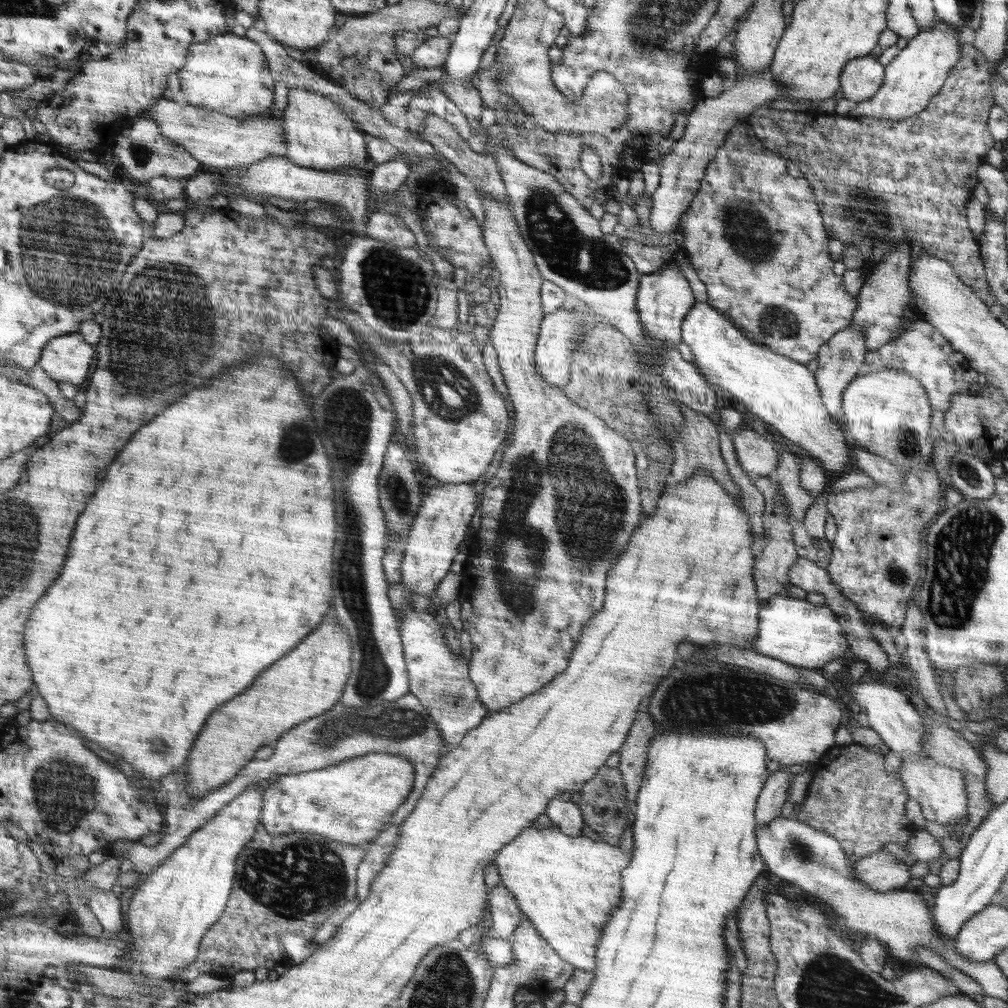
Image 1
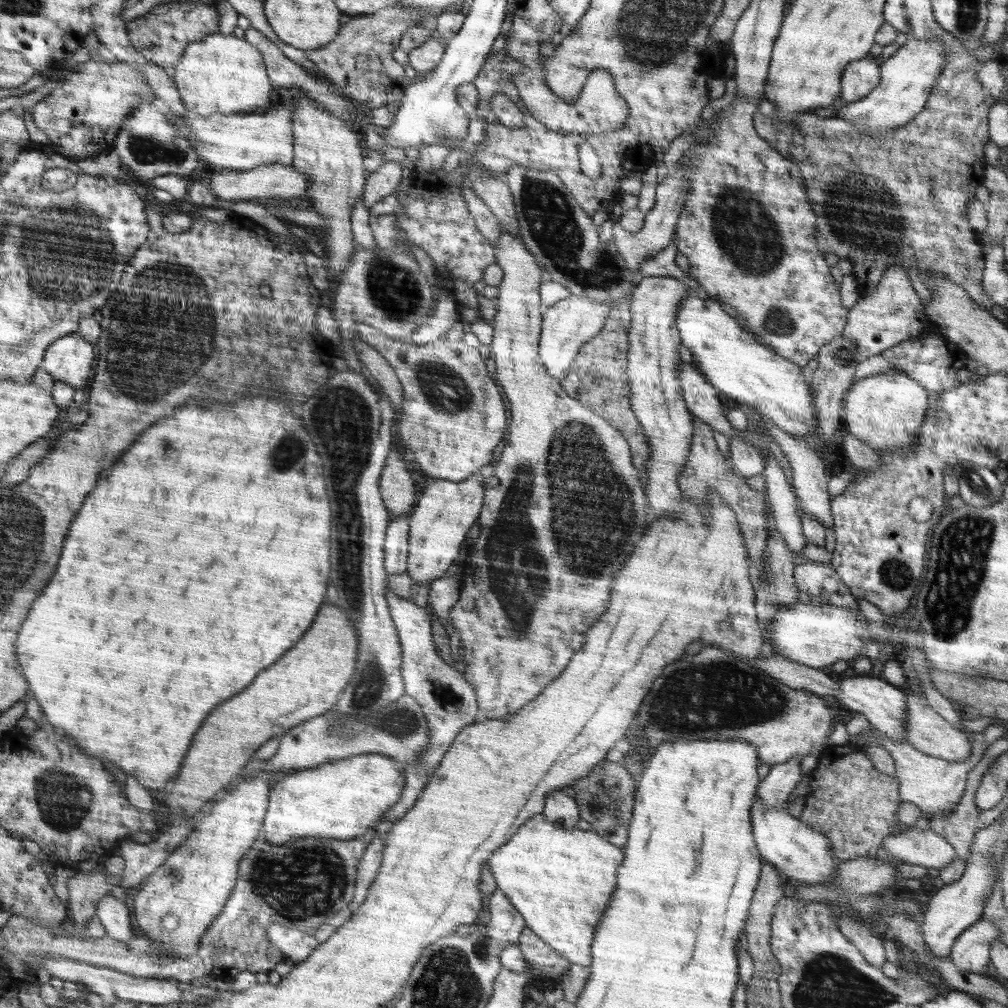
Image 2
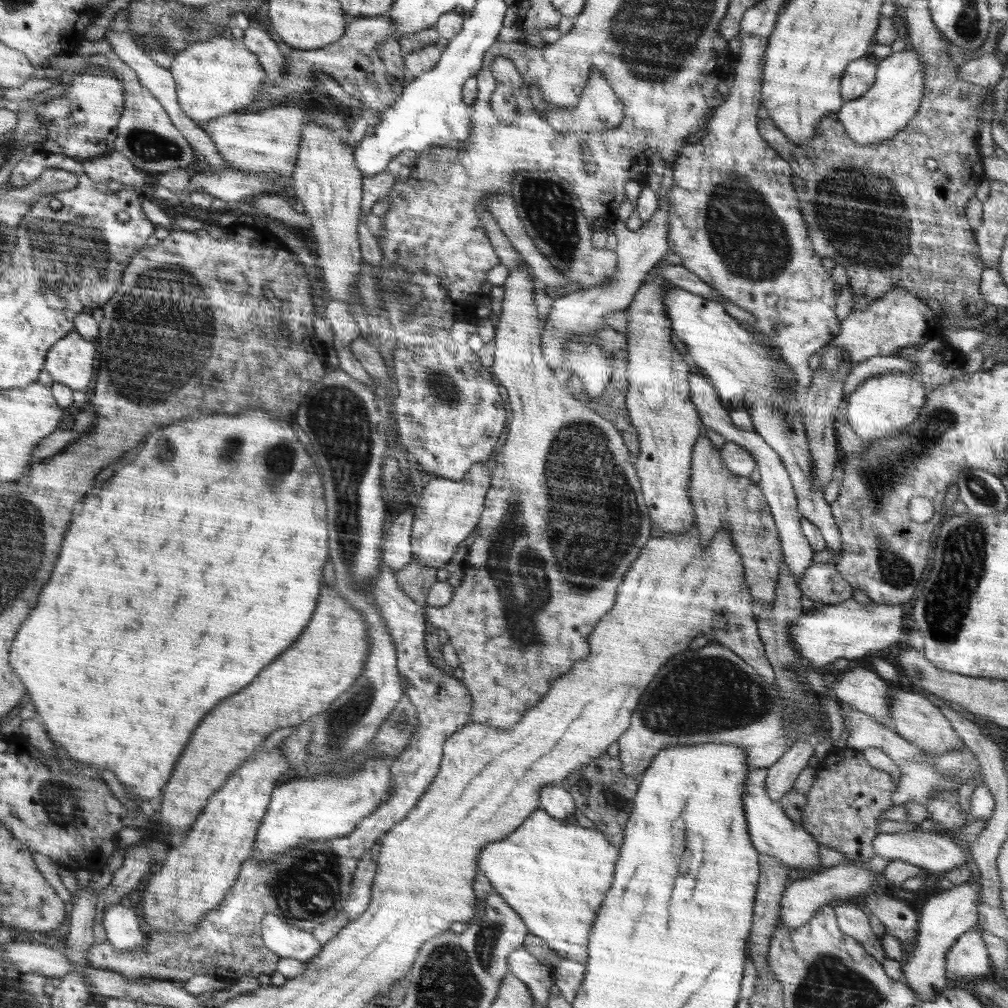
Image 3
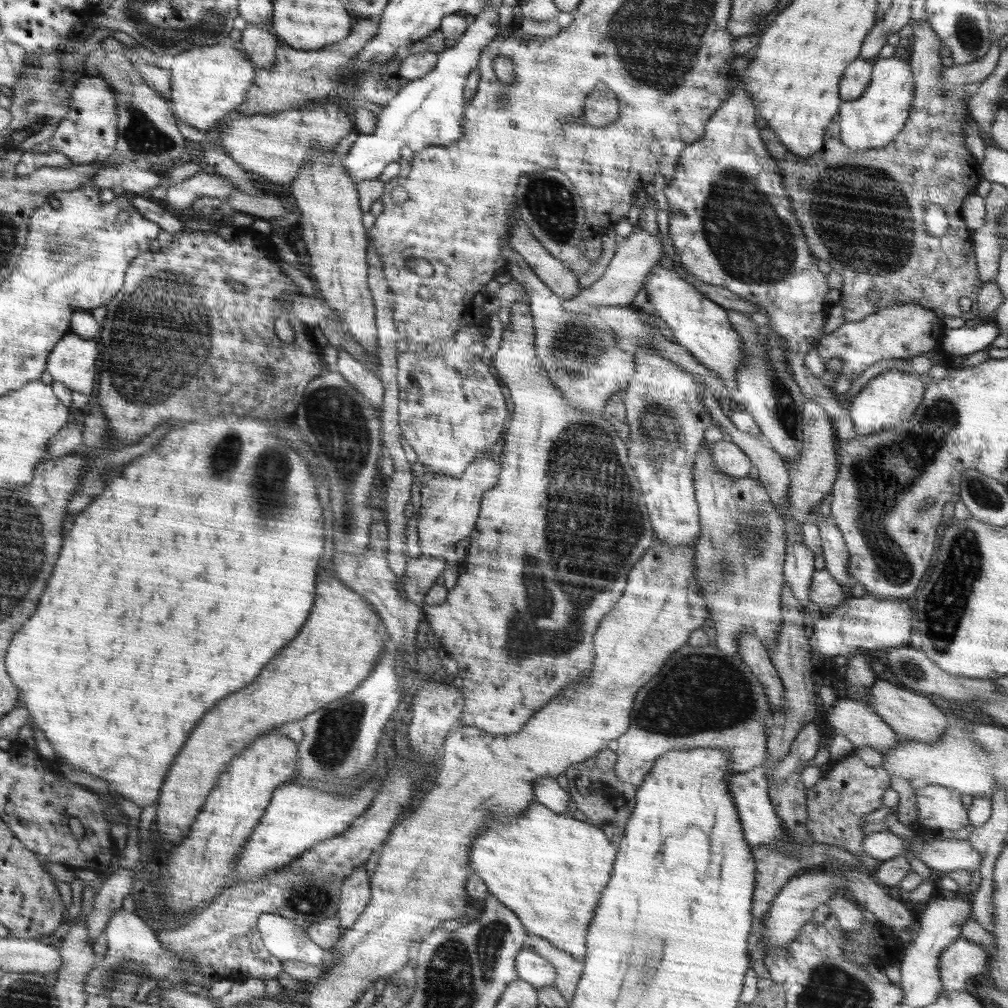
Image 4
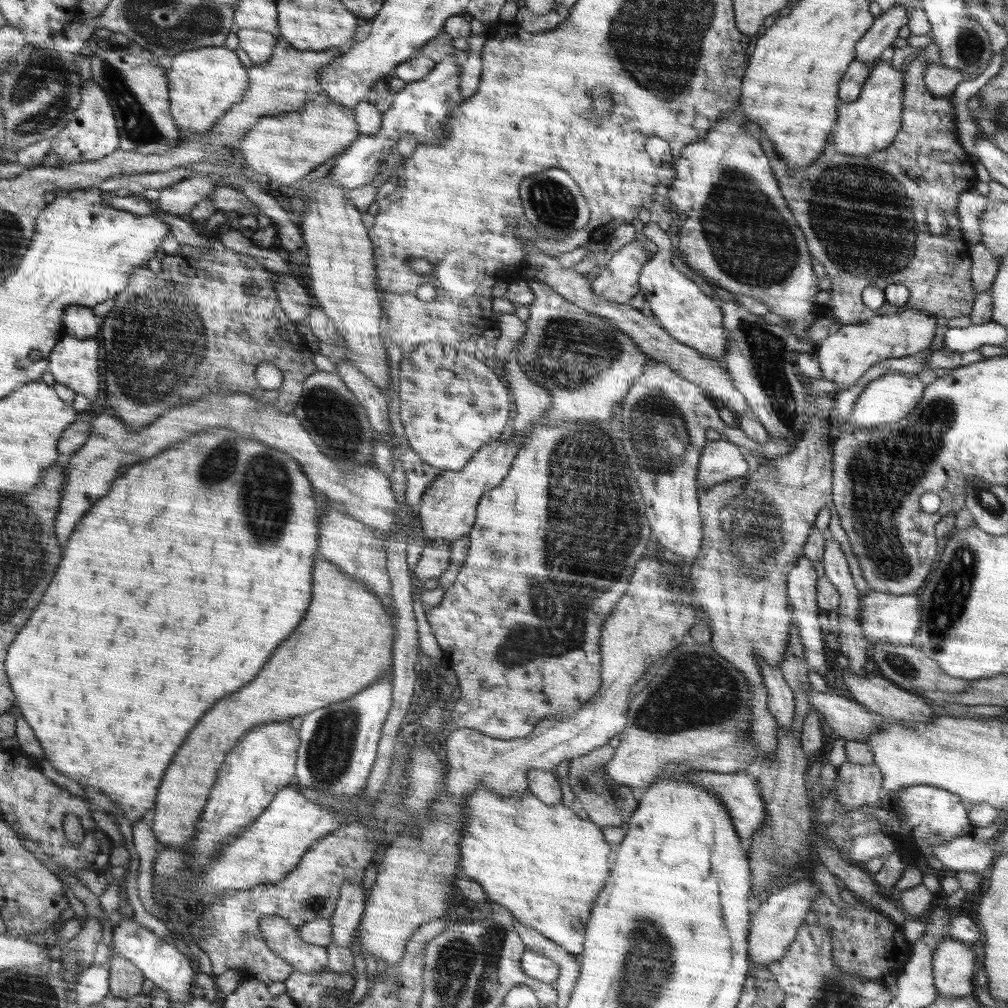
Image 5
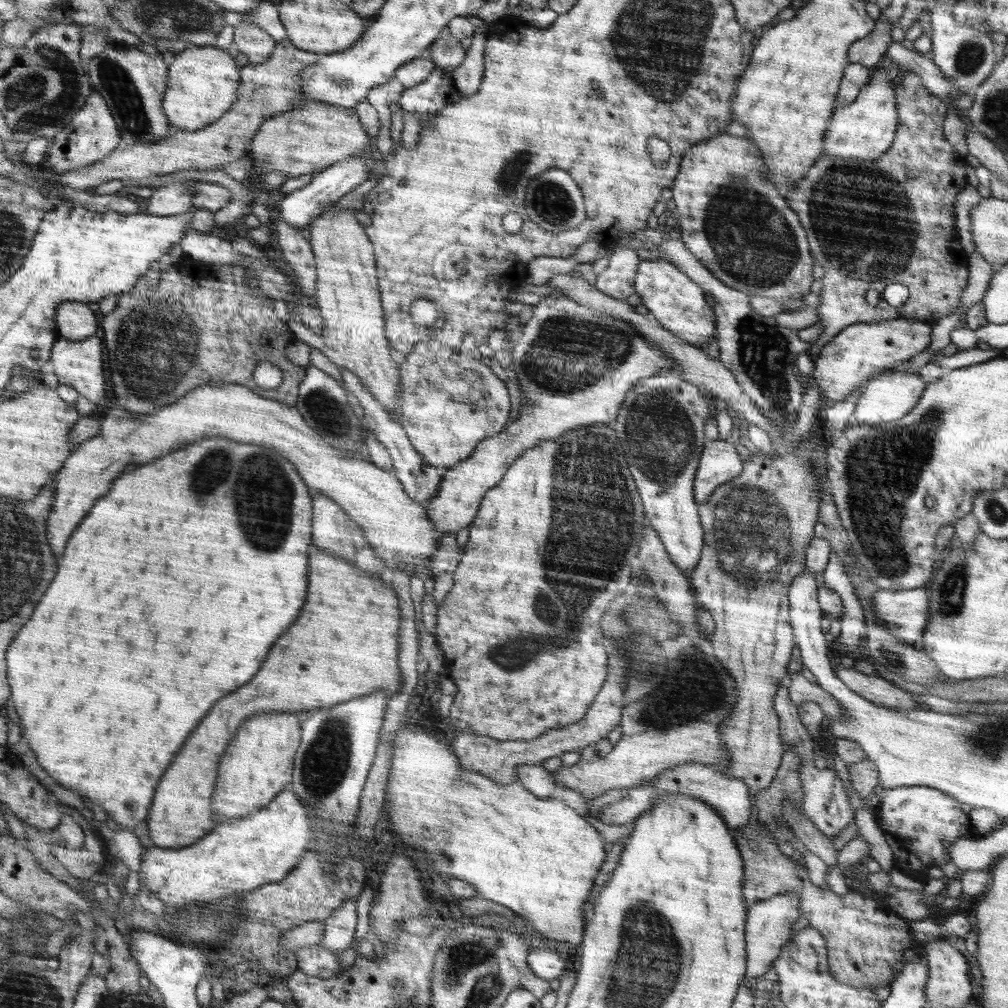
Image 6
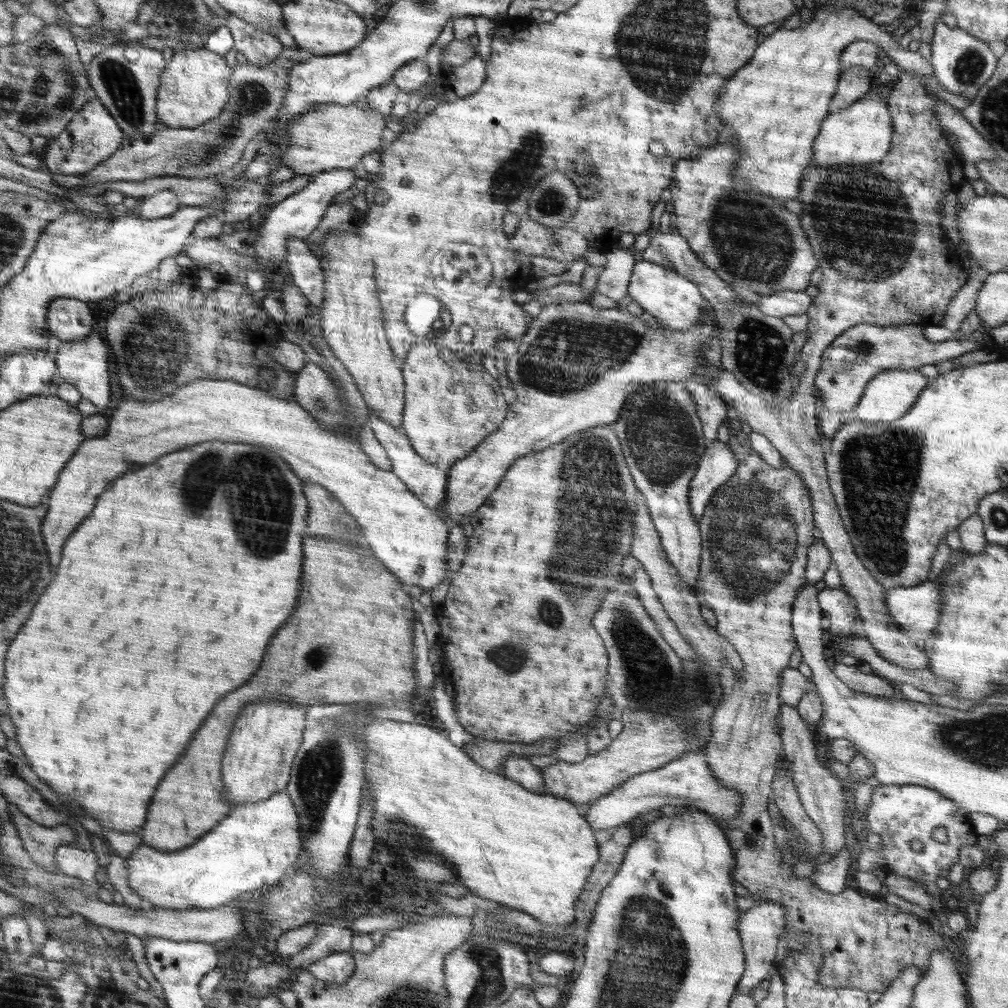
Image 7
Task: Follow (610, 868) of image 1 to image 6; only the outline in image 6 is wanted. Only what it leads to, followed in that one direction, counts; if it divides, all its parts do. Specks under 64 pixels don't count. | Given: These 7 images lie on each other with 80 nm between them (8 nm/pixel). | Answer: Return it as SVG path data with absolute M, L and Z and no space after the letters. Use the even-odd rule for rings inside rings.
M430 722L421 728L408 728L403 725L397 732L393 742L391 769L387 787L385 788L385 800L388 800L388 803L384 800L387 810L385 812L391 822L390 830L400 836L400 840L404 842L406 849L412 852L412 855L418 856L416 857L418 864L423 866L423 860L426 860L426 864L445 880L457 878L473 884L477 888L478 896L493 900L509 909L510 913L516 913L526 918L530 922L530 926L545 938L562 942L567 941L568 944L572 944L575 948L580 948L580 944L583 942L583 931L586 929L587 924L587 918L583 915L583 907L586 906L587 898L591 894L591 888L594 886L606 859L604 842L598 836L598 832L561 799L537 797L535 793L524 788L518 781L511 784L500 784L499 781L492 779L492 777L484 776L483 773L463 770L462 761L459 760L455 749L450 750L450 746L444 746L442 740L434 738L432 734L428 734L428 727L432 729Z

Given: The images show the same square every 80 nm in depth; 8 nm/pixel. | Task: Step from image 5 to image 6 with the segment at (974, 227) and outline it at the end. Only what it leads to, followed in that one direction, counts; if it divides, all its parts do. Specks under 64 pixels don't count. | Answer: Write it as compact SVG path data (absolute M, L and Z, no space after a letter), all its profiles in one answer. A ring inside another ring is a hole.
M971 185L961 190L956 197L954 206L955 229L959 240L957 244L969 255L976 251L976 245L971 231L971 216L972 209L980 205L983 198L980 196L976 188Z

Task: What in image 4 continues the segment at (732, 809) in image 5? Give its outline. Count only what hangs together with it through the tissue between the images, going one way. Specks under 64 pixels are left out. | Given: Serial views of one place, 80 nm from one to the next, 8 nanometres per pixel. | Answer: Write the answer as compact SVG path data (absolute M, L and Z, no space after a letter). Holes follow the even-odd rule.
M754 767L744 773L733 773L729 780L729 791L739 814L738 820L746 842L751 848L761 844L777 844L785 838L785 828L780 824L780 818L776 816L776 809L767 791L767 783L765 770L762 767Z

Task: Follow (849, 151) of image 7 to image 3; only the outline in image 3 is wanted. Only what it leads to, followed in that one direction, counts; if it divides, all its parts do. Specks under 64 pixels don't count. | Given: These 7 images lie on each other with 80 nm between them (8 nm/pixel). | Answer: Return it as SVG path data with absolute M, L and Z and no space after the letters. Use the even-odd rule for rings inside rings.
M904 49L881 60L876 68L874 85L863 96L842 104L837 112L846 136L856 144L878 144L892 139L906 128L920 107L924 95L924 66L919 52Z

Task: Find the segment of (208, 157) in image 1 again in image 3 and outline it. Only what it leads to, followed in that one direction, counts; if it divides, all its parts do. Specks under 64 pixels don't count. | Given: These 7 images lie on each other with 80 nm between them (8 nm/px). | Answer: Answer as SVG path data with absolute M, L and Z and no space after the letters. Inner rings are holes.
M285 103L281 107L257 109L252 113L232 113L216 117L202 124L202 131L212 139L217 153L231 166L240 171L259 173L275 172L290 177L294 174L298 159L304 126L308 121L316 121L318 126L326 126L330 132L345 133L346 123L340 115L329 112L310 112Z

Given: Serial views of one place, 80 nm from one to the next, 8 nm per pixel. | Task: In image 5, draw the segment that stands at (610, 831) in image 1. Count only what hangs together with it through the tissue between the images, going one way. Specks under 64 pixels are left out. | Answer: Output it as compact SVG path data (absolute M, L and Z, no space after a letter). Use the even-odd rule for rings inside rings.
M608 744L602 748L595 748L584 756L572 759L568 773L568 784L575 798L580 800L582 808L588 813L588 819L592 820L593 824L598 824L600 828L608 827L609 830L625 827L639 803L637 790L628 785L607 781L609 778L603 777L601 770L605 768L614 753L615 748Z

